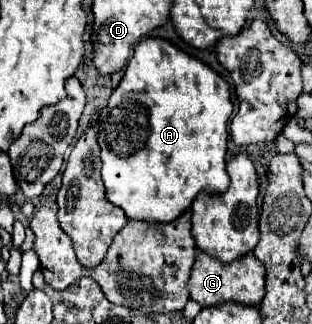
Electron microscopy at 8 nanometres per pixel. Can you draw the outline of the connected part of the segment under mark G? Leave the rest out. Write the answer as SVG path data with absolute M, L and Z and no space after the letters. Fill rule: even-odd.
M197 252L197 260L193 264L187 288L189 288L189 298L199 302L203 308L225 304L225 302L259 306L265 296L265 268L253 254L247 254L239 262L223 264L223 262L217 262L217 258Z

